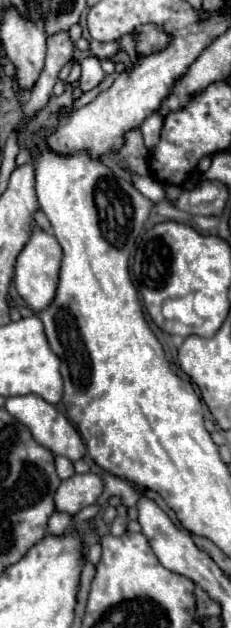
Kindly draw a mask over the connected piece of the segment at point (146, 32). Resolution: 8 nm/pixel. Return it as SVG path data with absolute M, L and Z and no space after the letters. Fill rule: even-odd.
M142 26L140 34L138 34L138 50L142 54L150 54L152 50L158 50L160 46L166 44L166 34L160 34L160 30L156 30L156 26Z

